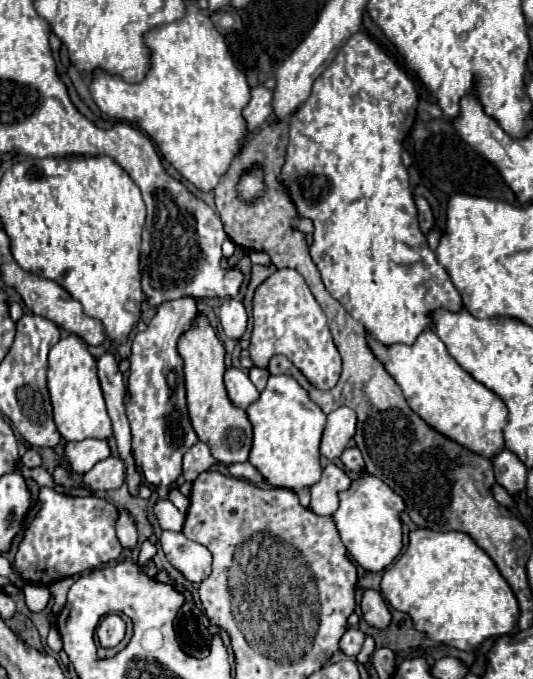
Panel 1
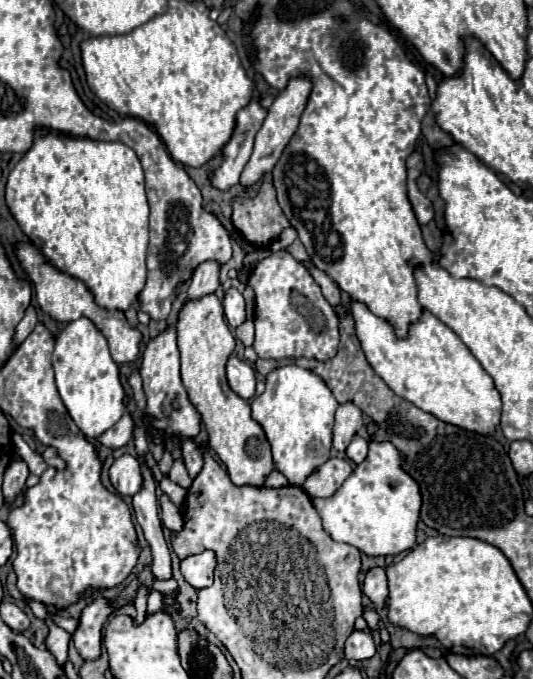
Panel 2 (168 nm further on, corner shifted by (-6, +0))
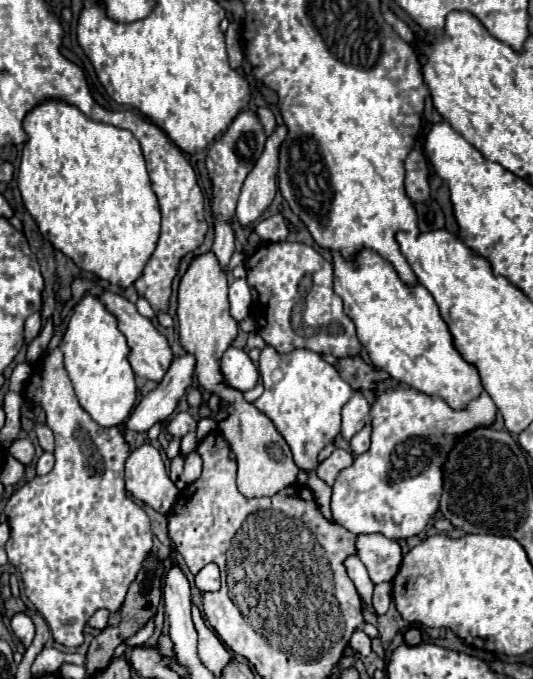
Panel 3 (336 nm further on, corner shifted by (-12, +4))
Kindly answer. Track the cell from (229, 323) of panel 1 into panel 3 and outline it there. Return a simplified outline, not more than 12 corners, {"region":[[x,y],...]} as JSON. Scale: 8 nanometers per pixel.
{"region":[[244,278],[230,286],[230,314],[248,316],[252,294]]}

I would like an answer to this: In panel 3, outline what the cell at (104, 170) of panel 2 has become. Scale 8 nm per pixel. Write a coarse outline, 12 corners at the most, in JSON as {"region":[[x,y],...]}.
{"region":[[62,100],[24,116],[42,236],[132,286],[160,234],[134,134]]}

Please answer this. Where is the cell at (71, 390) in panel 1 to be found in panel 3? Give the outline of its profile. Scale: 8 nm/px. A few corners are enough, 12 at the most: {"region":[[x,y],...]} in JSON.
{"region":[[98,296],[60,350],[80,406],[120,426],[136,404],[128,342]]}

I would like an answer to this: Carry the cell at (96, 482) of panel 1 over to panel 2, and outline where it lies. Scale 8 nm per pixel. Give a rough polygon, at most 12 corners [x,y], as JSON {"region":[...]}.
{"region":[[132,454],[114,460],[108,476],[124,496],[142,484],[140,464]]}

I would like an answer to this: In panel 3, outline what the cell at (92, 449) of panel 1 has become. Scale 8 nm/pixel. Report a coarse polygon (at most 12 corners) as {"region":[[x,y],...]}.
{"region":[[176,358],[126,428],[146,432],[164,422],[194,382],[196,358]]}

